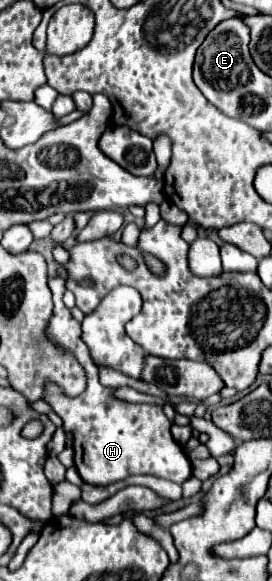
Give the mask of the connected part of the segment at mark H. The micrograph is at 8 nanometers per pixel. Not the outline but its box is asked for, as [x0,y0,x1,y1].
[45,277,191,485]

